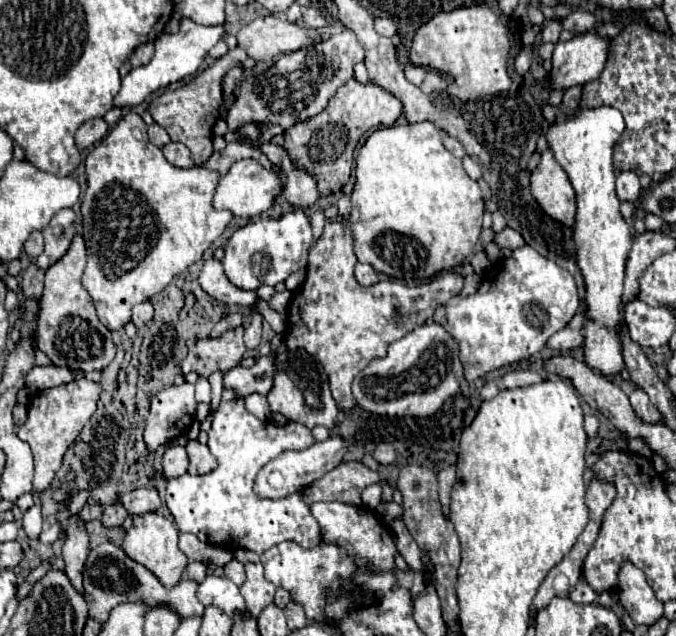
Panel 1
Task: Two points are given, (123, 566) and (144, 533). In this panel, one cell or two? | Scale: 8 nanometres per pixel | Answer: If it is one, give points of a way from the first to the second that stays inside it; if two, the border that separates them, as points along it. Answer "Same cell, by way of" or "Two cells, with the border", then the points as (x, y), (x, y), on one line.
Two cells, with the border (121, 546), (132, 560), (150, 570), (166, 588), (177, 586), (178, 582), (184, 578)

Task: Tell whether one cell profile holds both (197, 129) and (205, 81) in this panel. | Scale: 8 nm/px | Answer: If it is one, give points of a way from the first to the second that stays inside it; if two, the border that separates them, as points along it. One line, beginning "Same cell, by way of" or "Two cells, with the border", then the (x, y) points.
Same cell, by way of (204, 112), (207, 102)

